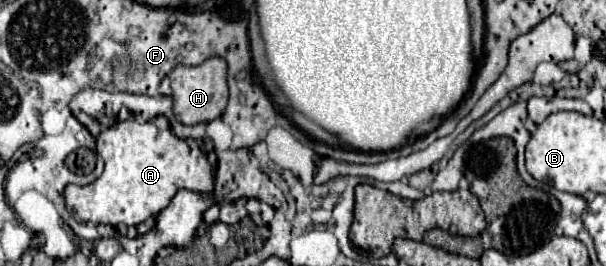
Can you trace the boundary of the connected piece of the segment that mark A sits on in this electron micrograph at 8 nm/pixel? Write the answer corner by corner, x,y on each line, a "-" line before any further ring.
122,121
96,137
96,151
104,159
102,175
84,187
66,185
66,209
84,223
138,225
150,215
158,215
178,189
210,193
214,177
204,151
192,141
178,139
170,129
158,129
154,123

